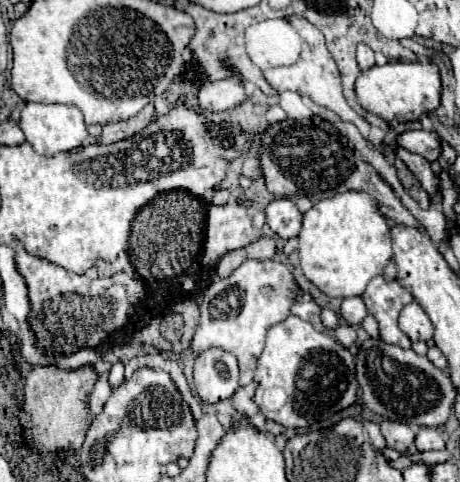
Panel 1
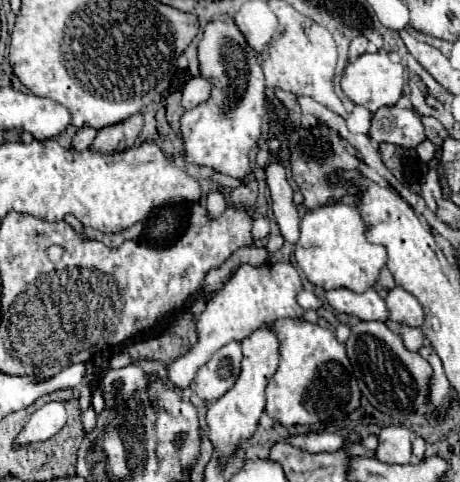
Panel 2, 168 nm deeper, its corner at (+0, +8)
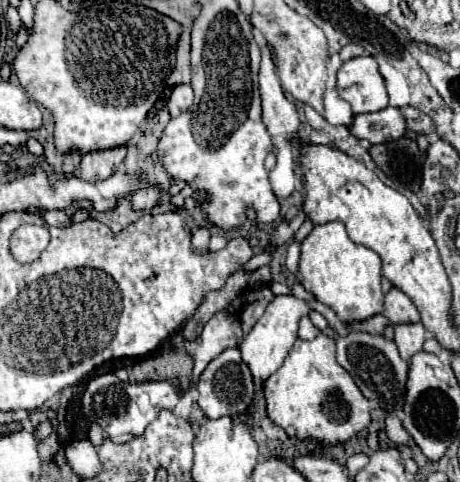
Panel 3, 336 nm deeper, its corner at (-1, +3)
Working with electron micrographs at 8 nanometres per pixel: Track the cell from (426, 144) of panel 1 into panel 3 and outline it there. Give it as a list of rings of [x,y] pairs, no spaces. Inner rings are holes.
[[[384,107],[376,113],[354,115],[348,129],[358,139],[368,139],[370,143],[386,143],[400,139],[406,131],[406,123],[400,109]]]

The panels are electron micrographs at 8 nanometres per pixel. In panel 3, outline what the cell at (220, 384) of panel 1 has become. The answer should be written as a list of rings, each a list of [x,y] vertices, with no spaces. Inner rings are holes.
[[[238,347],[224,349],[220,357],[212,359],[198,381],[198,405],[208,419],[216,417],[234,417],[236,413],[246,413],[254,403],[254,383],[248,365],[244,365]]]

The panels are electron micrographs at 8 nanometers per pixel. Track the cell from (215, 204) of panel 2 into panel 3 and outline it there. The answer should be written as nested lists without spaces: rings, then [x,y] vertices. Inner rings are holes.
[[[200,227],[192,233],[192,249],[196,253],[204,253],[208,251],[208,243],[210,243],[210,231],[208,227]]]

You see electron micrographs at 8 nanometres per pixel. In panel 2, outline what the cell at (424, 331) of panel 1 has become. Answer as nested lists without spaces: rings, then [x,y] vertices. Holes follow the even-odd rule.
[[[393,288],[385,300],[387,304],[387,312],[389,312],[389,320],[399,322],[403,326],[421,326],[423,324],[423,306],[419,304],[419,300],[409,294],[403,288]]]

